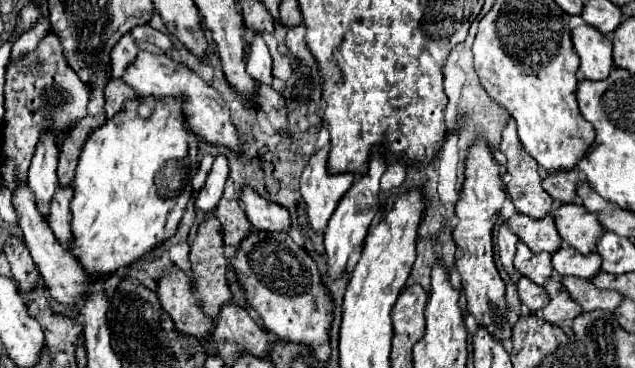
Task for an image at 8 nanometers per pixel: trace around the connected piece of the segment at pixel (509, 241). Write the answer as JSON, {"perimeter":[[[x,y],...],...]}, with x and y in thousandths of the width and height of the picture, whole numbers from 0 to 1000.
{"perimeter":[[[791,603],[787,620],[784,620],[781,652],[784,652],[784,696],[787,696],[791,717],[794,717],[794,734],[797,734],[803,750],[809,750],[813,734],[809,734],[809,723],[806,723],[806,707],[809,707],[809,690],[813,690],[816,641],[800,620],[797,603]]]}

